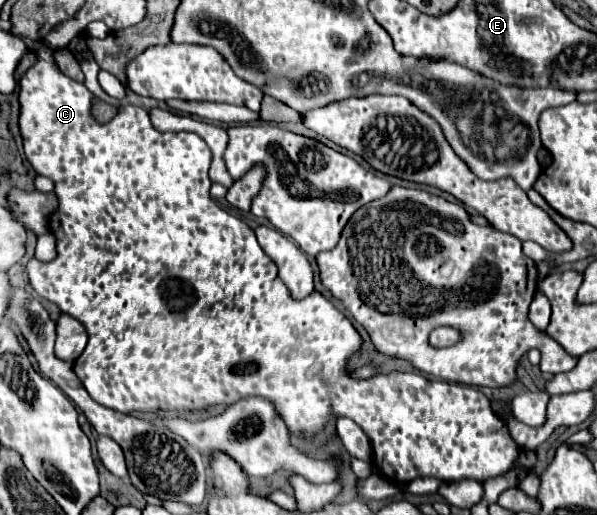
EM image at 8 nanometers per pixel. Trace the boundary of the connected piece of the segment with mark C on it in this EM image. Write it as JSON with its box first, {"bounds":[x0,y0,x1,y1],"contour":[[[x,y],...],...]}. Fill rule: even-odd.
{"bounds":[17,41,519,483],"contour":[[[39,41],[33,47],[33,51],[37,53],[37,63],[21,77],[19,91],[17,91],[17,99],[21,107],[19,131],[23,137],[23,151],[27,161],[31,163],[37,175],[45,175],[55,183],[53,193],[59,205],[49,217],[49,229],[57,239],[57,257],[51,263],[41,263],[37,259],[31,259],[27,263],[27,275],[39,297],[53,301],[63,313],[81,321],[83,327],[87,329],[87,335],[89,335],[87,347],[83,355],[79,355],[79,359],[75,361],[73,369],[77,377],[83,381],[93,401],[109,409],[115,409],[119,413],[133,413],[133,411],[157,413],[157,411],[169,411],[169,409],[197,411],[217,403],[231,405],[247,395],[261,395],[261,397],[267,397],[271,403],[275,403],[289,431],[303,437],[317,433],[331,415],[349,417],[369,435],[373,451],[375,451],[377,469],[391,481],[399,481],[399,483],[409,483],[411,479],[423,477],[423,475],[439,477],[443,481],[475,479],[483,483],[491,477],[505,475],[513,467],[513,461],[519,455],[519,447],[511,439],[509,429],[505,427],[505,421],[491,411],[489,399],[479,389],[459,383],[427,379],[415,373],[389,373],[389,375],[377,375],[377,377],[361,379],[361,381],[351,379],[347,375],[345,363],[361,347],[359,333],[353,329],[351,321],[341,311],[337,311],[321,293],[313,291],[311,297],[305,297],[303,301],[291,299],[291,295],[287,293],[287,287],[283,285],[283,281],[279,281],[277,266],[263,253],[263,249],[255,241],[255,233],[243,221],[225,213],[225,210],[209,197],[212,181],[207,171],[213,157],[211,157],[211,149],[199,135],[189,131],[161,133],[153,129],[147,111],[135,105],[119,107],[119,113],[109,123],[99,123],[91,115],[91,103],[89,103],[89,99],[95,99],[95,95],[83,83],[77,83],[59,71],[53,59],[53,51],[43,41]],[[235,365],[253,365],[255,369],[249,373],[233,373],[231,369]]]}

